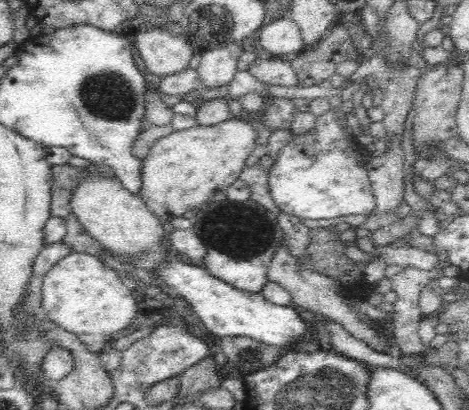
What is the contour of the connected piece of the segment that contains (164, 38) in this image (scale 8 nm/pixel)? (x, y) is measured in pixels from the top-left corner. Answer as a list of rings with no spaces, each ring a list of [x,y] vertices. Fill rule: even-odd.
[[[148,27],[134,32],[133,45],[142,57],[145,73],[156,77],[174,75],[188,69],[195,54],[191,42],[183,34],[162,27]]]

